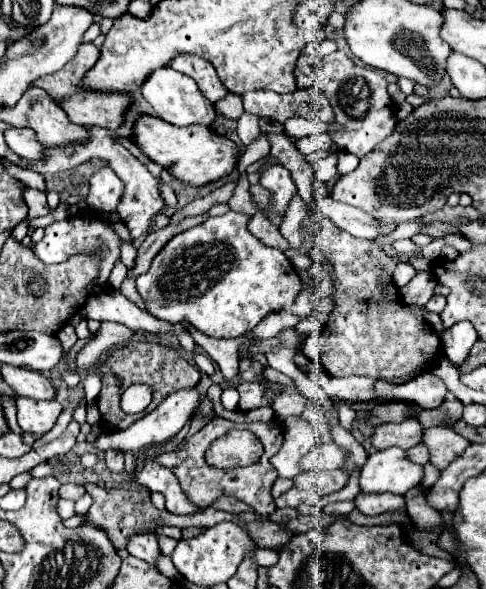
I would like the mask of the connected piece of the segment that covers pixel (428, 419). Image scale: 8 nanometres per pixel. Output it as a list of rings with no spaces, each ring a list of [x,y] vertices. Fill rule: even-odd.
[[[448,394],[446,402],[437,408],[436,411],[424,410],[418,416],[418,420],[424,429],[432,428],[432,426],[446,426],[460,420],[462,418],[464,405],[460,400],[456,400],[454,394]]]

